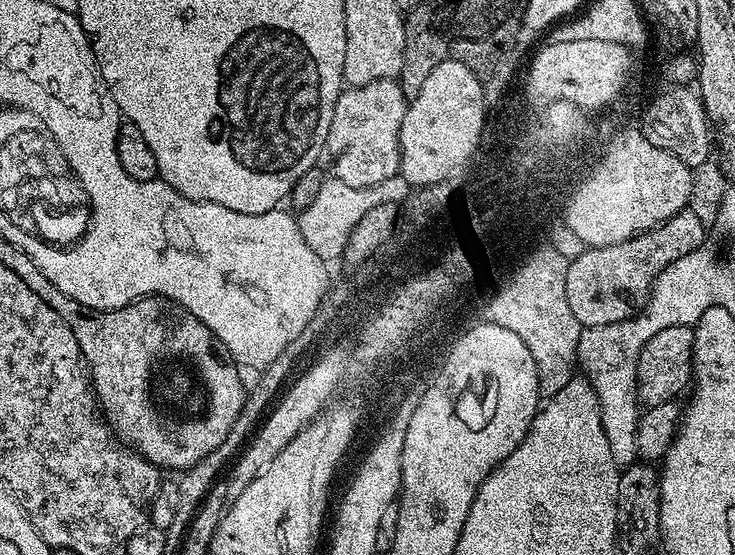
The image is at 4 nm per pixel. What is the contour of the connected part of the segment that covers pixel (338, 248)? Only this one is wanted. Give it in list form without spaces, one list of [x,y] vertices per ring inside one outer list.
[[[325,178],[321,188],[318,189],[318,198],[310,202],[310,206],[299,209],[298,223],[302,230],[302,238],[318,258],[326,262],[333,262],[345,255],[347,243],[358,222],[362,220],[376,206],[385,203],[385,189],[378,188],[359,188],[350,186],[346,182],[335,178]]]

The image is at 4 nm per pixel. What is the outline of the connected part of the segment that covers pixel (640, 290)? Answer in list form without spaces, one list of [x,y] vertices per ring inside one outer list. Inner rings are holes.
[[[685,210],[674,214],[666,222],[662,222],[657,228],[650,229],[649,232],[638,234],[626,242],[618,242],[614,246],[605,248],[585,247],[578,258],[568,261],[566,270],[566,302],[570,302],[570,310],[574,310],[574,318],[585,328],[594,326],[610,326],[614,322],[631,320],[637,312],[643,308],[648,300],[648,295],[652,293],[652,283],[670,266],[670,262],[678,262],[686,254],[697,251],[704,240],[706,227],[698,220],[697,214],[691,210]]]

